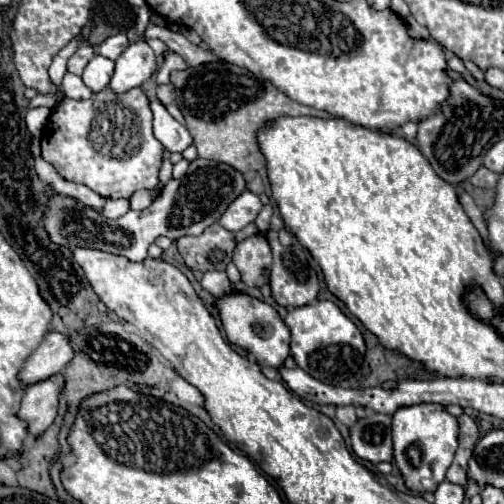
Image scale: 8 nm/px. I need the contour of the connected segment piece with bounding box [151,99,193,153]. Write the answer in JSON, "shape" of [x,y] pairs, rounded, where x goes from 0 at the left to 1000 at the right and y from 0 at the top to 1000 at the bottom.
{"shape":[[[300,196],[300,216],[304,216],[304,228],[308,228],[308,236],[304,236],[308,272],[323,284],[323,292],[331,300],[363,304],[383,284],[383,272],[371,260],[371,252],[351,244],[312,196]]]}

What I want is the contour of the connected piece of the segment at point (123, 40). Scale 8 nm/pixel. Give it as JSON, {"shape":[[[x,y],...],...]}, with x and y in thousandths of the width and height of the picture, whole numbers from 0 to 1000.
{"shape":[[[236,65],[236,69],[224,69],[224,73],[208,77],[208,81],[196,89],[192,101],[196,101],[204,113],[216,113],[216,117],[228,121],[228,117],[248,101],[252,89],[256,89],[252,73],[248,73],[244,65]]]}

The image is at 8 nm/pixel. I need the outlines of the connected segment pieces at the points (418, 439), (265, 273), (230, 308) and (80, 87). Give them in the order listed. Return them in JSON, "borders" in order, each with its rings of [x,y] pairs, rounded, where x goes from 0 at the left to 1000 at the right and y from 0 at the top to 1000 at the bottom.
{"borders":[[[[831,800],[812,808],[792,808],[780,819],[780,895],[784,919],[804,946],[804,958],[815,974],[843,978],[863,974],[867,962],[883,950],[899,903],[907,895],[907,827],[887,819],[883,804],[871,800]]],[[[510,462],[470,482],[462,502],[462,522],[478,542],[490,569],[518,569],[534,562],[538,538],[538,490],[526,466]]],[[[454,581],[454,585],[442,585],[431,593],[431,609],[438,621],[438,637],[442,637],[450,673],[462,685],[470,685],[478,692],[494,692],[514,724],[530,724],[530,728],[546,728],[546,732],[554,732],[562,724],[562,716],[573,708],[573,665],[577,661],[573,661],[569,645],[558,637],[554,621],[538,605],[530,605],[514,593],[502,593],[486,581]]],[[[129,145],[121,177],[125,177],[129,192],[137,192],[137,196],[177,196],[185,188],[181,177],[165,165],[165,157],[145,145]]]]}

